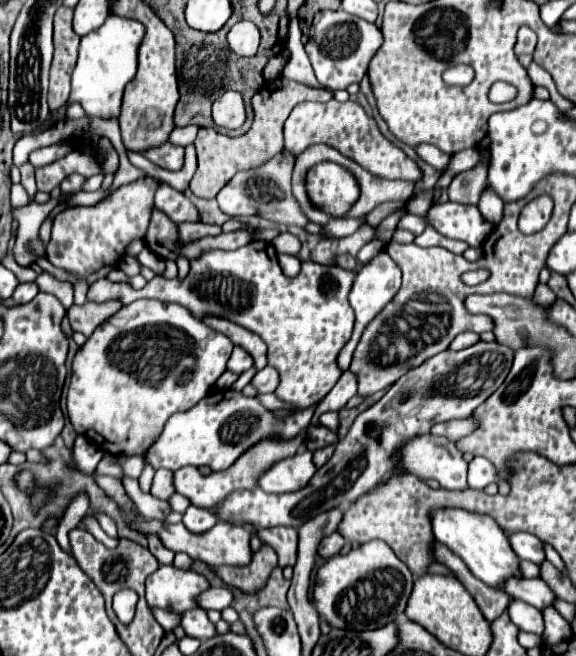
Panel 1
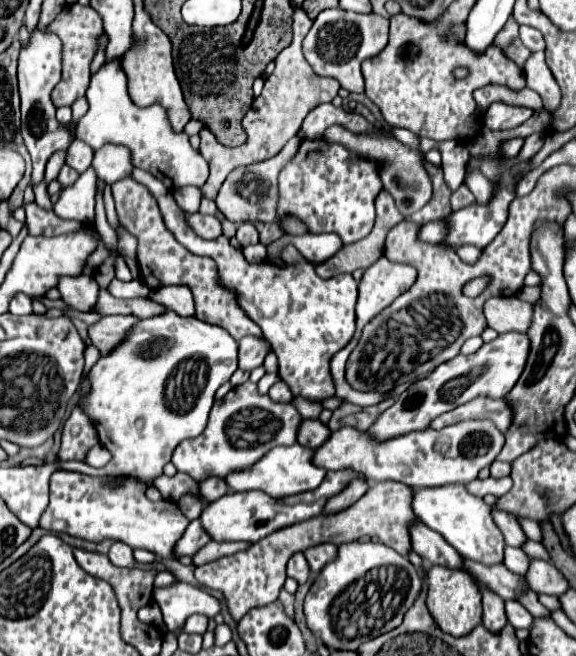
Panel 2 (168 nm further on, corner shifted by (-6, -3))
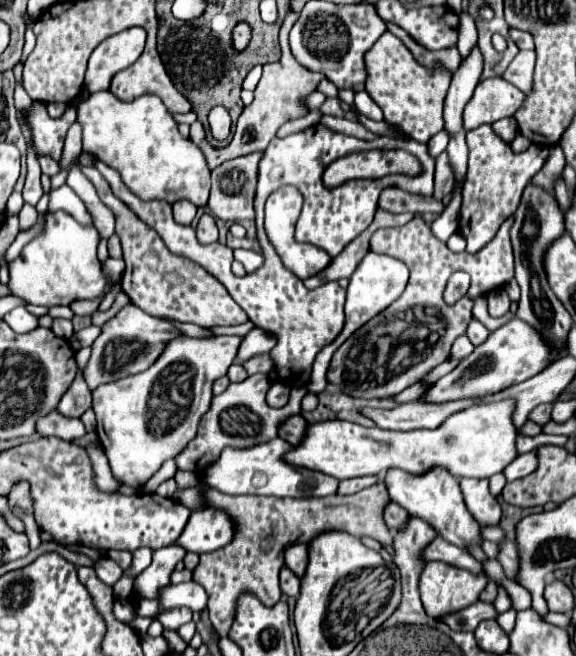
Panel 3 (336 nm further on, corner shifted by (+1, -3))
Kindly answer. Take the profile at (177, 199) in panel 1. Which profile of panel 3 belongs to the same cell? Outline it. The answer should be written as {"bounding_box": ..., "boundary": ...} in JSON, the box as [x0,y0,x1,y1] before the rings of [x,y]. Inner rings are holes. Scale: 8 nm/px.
{"bounding_box":[196,216,218,244],"boundary":[[[204,216],[196,228],[196,236],[200,244],[212,244],[218,240],[218,228],[212,216]]]}

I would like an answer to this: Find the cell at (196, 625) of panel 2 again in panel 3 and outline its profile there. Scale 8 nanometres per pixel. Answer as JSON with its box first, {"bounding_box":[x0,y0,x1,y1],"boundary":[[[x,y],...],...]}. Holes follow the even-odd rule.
{"bounding_box":[160,608,192,630],"boundary":[[[174,608],[174,610],[162,610],[160,614],[160,624],[168,630],[178,630],[182,624],[192,620],[192,612],[186,608]]]}

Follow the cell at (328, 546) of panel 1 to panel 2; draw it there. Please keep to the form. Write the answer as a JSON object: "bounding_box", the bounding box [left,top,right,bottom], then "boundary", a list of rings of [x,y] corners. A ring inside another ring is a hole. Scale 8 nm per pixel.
{"bounding_box":[303,544,337,574],"boundary":[[[317,544],[313,548],[307,548],[303,554],[311,566],[311,572],[319,574],[325,564],[329,564],[337,558],[337,546],[335,544]]]}

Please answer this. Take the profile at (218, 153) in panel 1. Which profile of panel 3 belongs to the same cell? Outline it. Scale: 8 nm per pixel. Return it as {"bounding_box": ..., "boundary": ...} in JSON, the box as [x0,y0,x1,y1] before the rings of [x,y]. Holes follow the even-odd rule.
{"bounding_box":[190,12,324,168],"boundary":[[[290,12],[286,16],[286,20],[282,22],[282,28],[280,28],[280,46],[282,46],[282,58],[276,62],[276,64],[264,64],[264,74],[262,74],[262,80],[260,84],[256,86],[254,90],[254,102],[250,106],[244,106],[244,112],[240,114],[238,118],[238,124],[236,124],[236,132],[234,132],[234,138],[228,146],[224,148],[214,148],[206,136],[204,136],[204,128],[202,124],[196,120],[192,126],[190,126],[190,140],[196,142],[200,146],[200,150],[206,154],[206,162],[210,168],[216,168],[220,166],[222,162],[230,160],[230,158],[238,158],[238,156],[246,156],[246,154],[252,154],[252,152],[264,152],[266,146],[270,144],[270,140],[276,136],[278,128],[286,122],[286,120],[294,120],[294,118],[300,118],[306,114],[306,108],[302,106],[300,98],[308,96],[310,92],[316,90],[318,82],[324,78],[324,74],[320,72],[312,72],[308,68],[304,68],[302,64],[298,64],[298,60],[292,56],[292,50],[290,50],[290,44],[288,44],[288,32],[290,32],[290,26],[294,26],[296,22],[296,14]]]}

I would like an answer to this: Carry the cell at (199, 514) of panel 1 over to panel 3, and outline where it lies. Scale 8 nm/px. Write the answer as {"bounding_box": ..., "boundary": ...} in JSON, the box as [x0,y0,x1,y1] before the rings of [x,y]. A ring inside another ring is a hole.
{"bounding_box":[132,546,186,602],"boundary":[[[166,546],[160,550],[154,550],[152,564],[134,580],[132,588],[132,600],[138,602],[142,598],[156,600],[160,596],[160,590],[170,586],[170,574],[174,572],[174,566],[184,558],[186,552],[182,552],[180,546]]]}

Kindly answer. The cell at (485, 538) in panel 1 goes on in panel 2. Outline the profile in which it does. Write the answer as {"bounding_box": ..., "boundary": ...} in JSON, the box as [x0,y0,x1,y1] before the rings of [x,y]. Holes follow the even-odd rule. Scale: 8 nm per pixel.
{"bounding_box":[413,484,505,566],"boundary":[[[461,484],[417,490],[413,498],[413,512],[423,524],[439,532],[463,558],[485,566],[495,566],[503,562],[505,542],[501,530],[493,522],[491,506],[487,506],[481,498],[469,494]]]}

